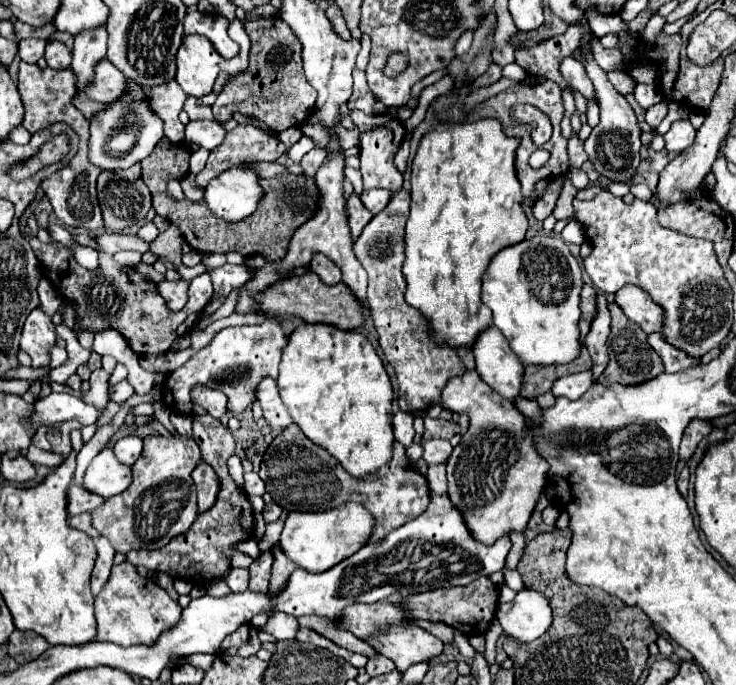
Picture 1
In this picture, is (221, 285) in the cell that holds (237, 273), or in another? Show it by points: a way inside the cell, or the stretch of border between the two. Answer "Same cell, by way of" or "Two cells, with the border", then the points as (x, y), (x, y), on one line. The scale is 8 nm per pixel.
Same cell, by way of (222, 286)

